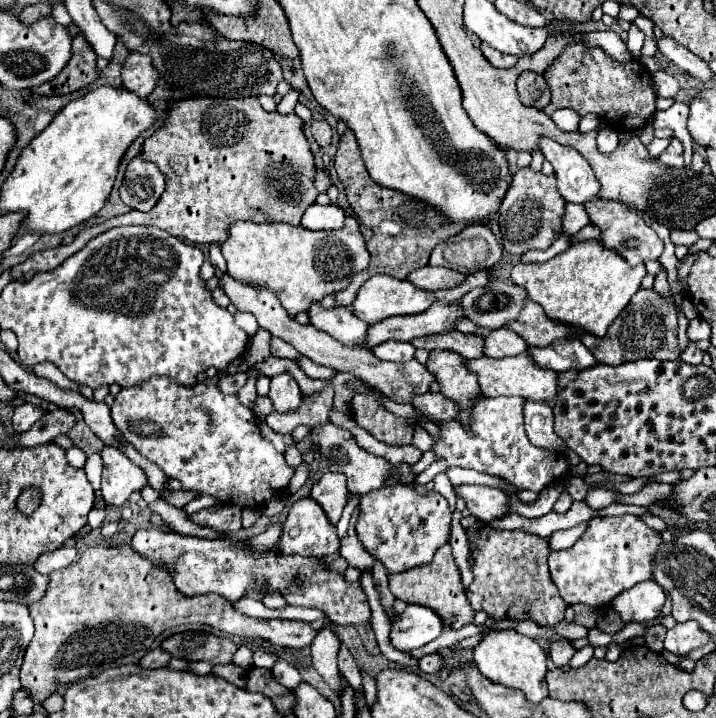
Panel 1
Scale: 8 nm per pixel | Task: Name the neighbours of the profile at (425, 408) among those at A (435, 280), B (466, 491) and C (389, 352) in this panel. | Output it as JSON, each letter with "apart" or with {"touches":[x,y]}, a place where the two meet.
{"A":"apart","B":"apart","C":"apart"}

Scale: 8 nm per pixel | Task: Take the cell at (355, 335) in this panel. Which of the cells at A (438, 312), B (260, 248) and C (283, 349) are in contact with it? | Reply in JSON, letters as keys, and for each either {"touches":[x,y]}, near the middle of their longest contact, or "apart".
{"A":{"touches":[365,335]},"B":{"touches":[311,303]},"C":"apart"}

